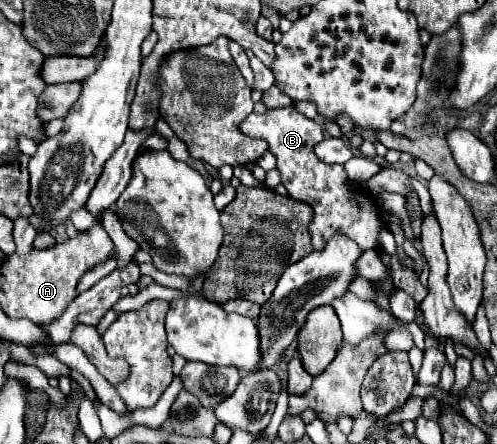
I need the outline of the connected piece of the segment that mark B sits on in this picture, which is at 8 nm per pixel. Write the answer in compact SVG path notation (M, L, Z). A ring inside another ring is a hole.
M293 105L283 109L271 109L265 115L251 113L243 123L241 131L249 137L259 137L269 143L269 151L277 157L277 169L281 171L281 183L287 187L289 197L297 201L305 201L313 207L315 217L309 225L313 247L321 249L327 239L335 231L343 231L347 237L351 237L363 251L365 249L379 249L381 259L389 267L389 257L379 245L379 207L373 197L369 197L367 191L361 191L355 199L349 197L349 181L343 165L327 165L321 159L315 157L313 147L325 139L325 133L321 125L313 119L307 119L301 115Z

